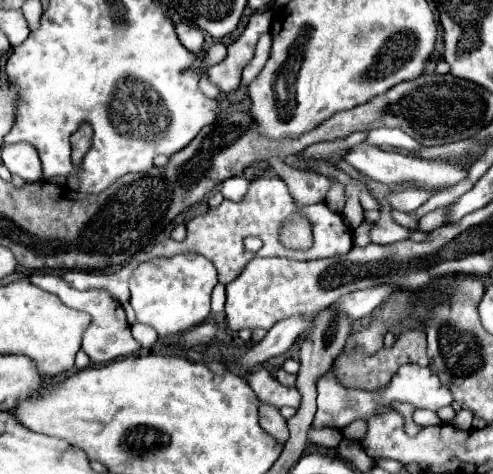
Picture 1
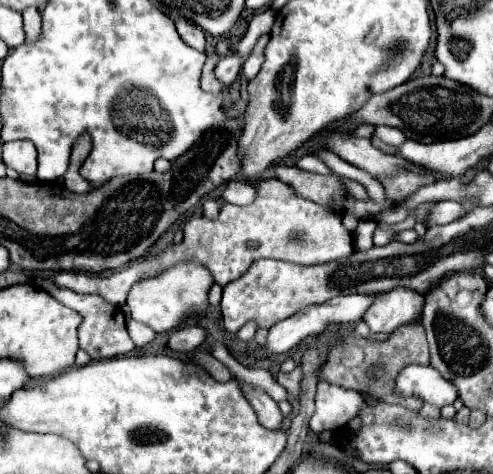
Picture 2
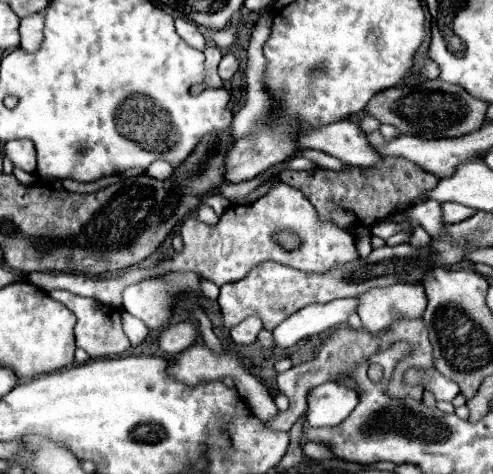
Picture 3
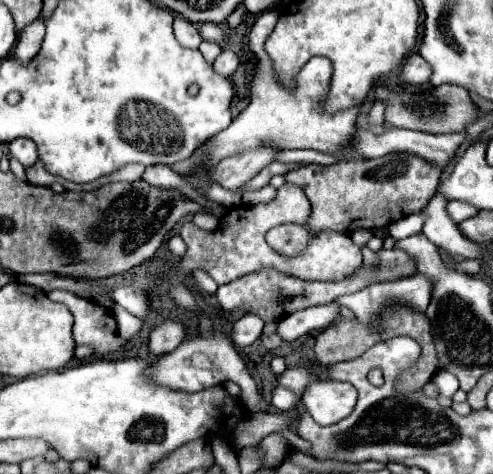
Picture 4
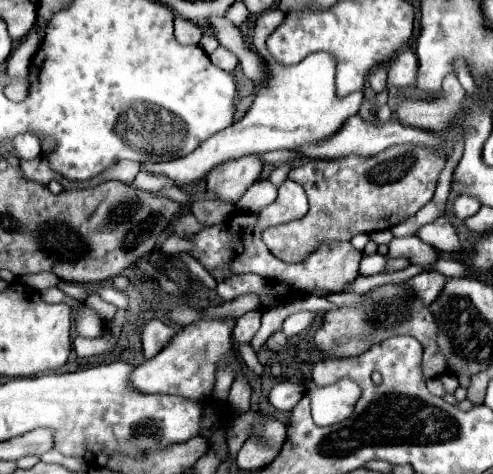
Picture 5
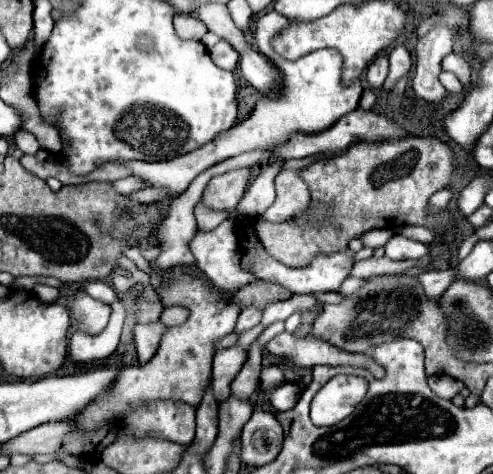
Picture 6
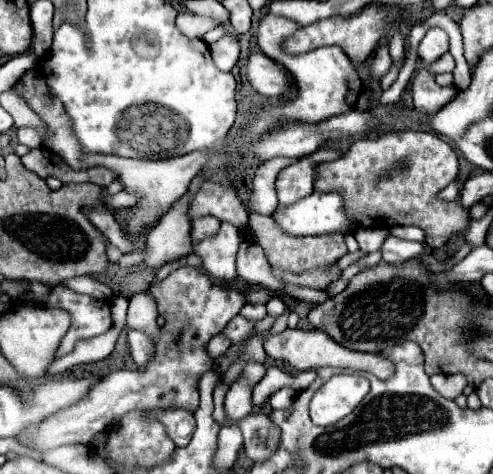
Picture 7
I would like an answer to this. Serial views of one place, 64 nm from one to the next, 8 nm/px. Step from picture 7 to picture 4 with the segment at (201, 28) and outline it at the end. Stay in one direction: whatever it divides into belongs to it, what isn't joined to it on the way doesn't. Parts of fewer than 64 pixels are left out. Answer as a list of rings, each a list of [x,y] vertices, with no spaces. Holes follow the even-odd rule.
[[[176,16],[176,20],[174,20],[174,34],[176,34],[178,42],[188,48],[198,48],[202,42],[202,36],[200,36],[196,24],[192,24],[190,20],[184,20],[182,16]]]

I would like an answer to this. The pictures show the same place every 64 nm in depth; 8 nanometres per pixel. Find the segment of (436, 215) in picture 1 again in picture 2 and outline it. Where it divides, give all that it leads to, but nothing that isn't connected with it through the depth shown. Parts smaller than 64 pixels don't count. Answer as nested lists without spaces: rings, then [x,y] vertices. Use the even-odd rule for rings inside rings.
[[[450,200],[436,202],[432,210],[434,210],[432,212],[432,224],[426,224],[428,228],[430,226],[438,226],[438,224],[448,224],[448,222],[452,222],[452,220],[456,220],[456,218],[466,214],[466,212],[462,212],[460,202],[450,202]]]

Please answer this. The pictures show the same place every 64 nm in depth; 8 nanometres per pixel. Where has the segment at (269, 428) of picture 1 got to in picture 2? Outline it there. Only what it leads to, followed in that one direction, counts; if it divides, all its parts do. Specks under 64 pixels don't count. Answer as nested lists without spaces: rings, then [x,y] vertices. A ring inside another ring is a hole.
[[[242,384],[242,388],[244,388],[244,394],[250,400],[252,408],[258,414],[258,422],[268,430],[282,430],[282,412],[280,412],[278,404],[258,388],[252,388],[248,384]]]

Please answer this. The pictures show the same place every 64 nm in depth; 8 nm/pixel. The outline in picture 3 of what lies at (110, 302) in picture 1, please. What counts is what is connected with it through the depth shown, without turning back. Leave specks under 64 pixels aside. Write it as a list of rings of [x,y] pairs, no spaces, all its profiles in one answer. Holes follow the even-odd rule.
[[[54,290],[50,296],[54,300],[58,300],[58,302],[62,302],[66,308],[70,308],[76,314],[76,318],[78,318],[78,324],[76,324],[76,344],[82,350],[86,350],[90,354],[90,358],[118,356],[118,354],[124,354],[130,348],[130,340],[126,338],[126,334],[122,330],[122,318],[118,322],[118,308],[104,306],[98,300],[76,296],[76,294],[70,294],[66,290]]]

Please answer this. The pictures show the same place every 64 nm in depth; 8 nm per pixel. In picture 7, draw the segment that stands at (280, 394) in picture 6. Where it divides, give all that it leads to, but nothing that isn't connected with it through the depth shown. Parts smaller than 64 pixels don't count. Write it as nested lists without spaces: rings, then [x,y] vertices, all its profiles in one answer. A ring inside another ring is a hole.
[[[282,388],[282,390],[278,390],[278,392],[274,392],[274,394],[270,396],[270,406],[272,406],[274,410],[290,408],[294,398],[296,398],[296,390],[292,390],[292,388]]]

